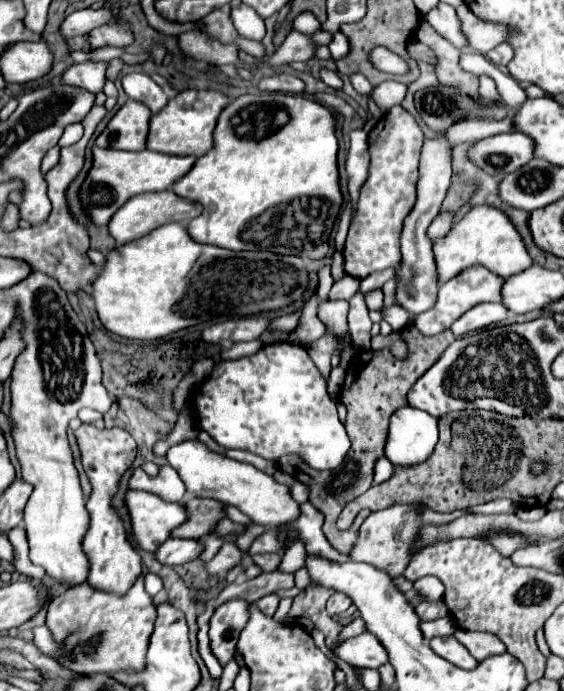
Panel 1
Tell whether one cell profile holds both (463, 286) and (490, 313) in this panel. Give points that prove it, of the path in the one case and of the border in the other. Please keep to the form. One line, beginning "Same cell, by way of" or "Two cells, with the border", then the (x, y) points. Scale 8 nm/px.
Two cells, with the border (450, 329), (455, 320), (461, 318), (461, 316), (463, 316), (463, 314), (465, 314), (467, 310), (470, 310), (477, 304), (502, 303)

